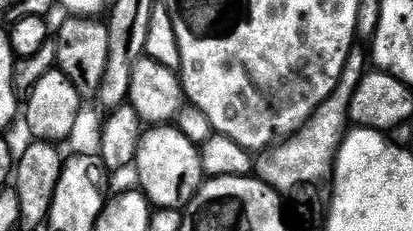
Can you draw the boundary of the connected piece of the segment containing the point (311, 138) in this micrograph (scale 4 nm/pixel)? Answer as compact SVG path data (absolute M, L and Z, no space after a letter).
M353 48L348 54L340 82L331 96L314 111L310 121L291 138L283 139L259 155L260 181L272 187L281 199L293 198L298 205L304 206L308 214L323 215L326 203L332 197L332 175L336 165L336 153L340 151L340 144L350 126L349 101L356 91L356 85L363 80L366 73L364 58L366 62L365 51L363 54L360 48Z

